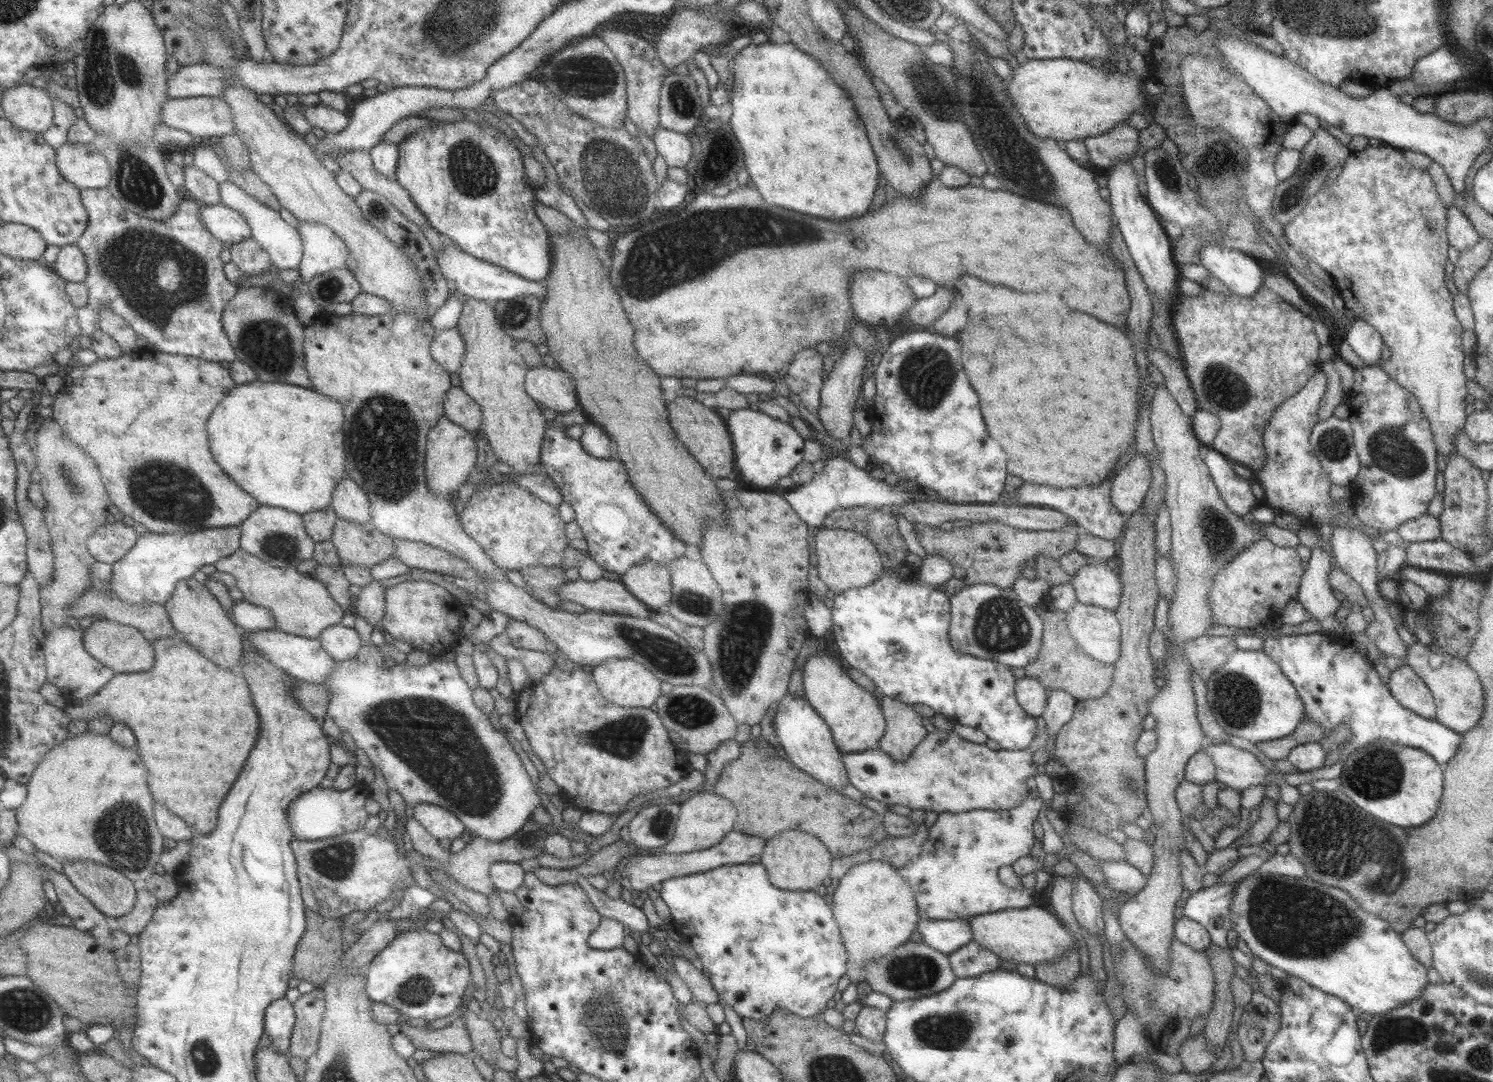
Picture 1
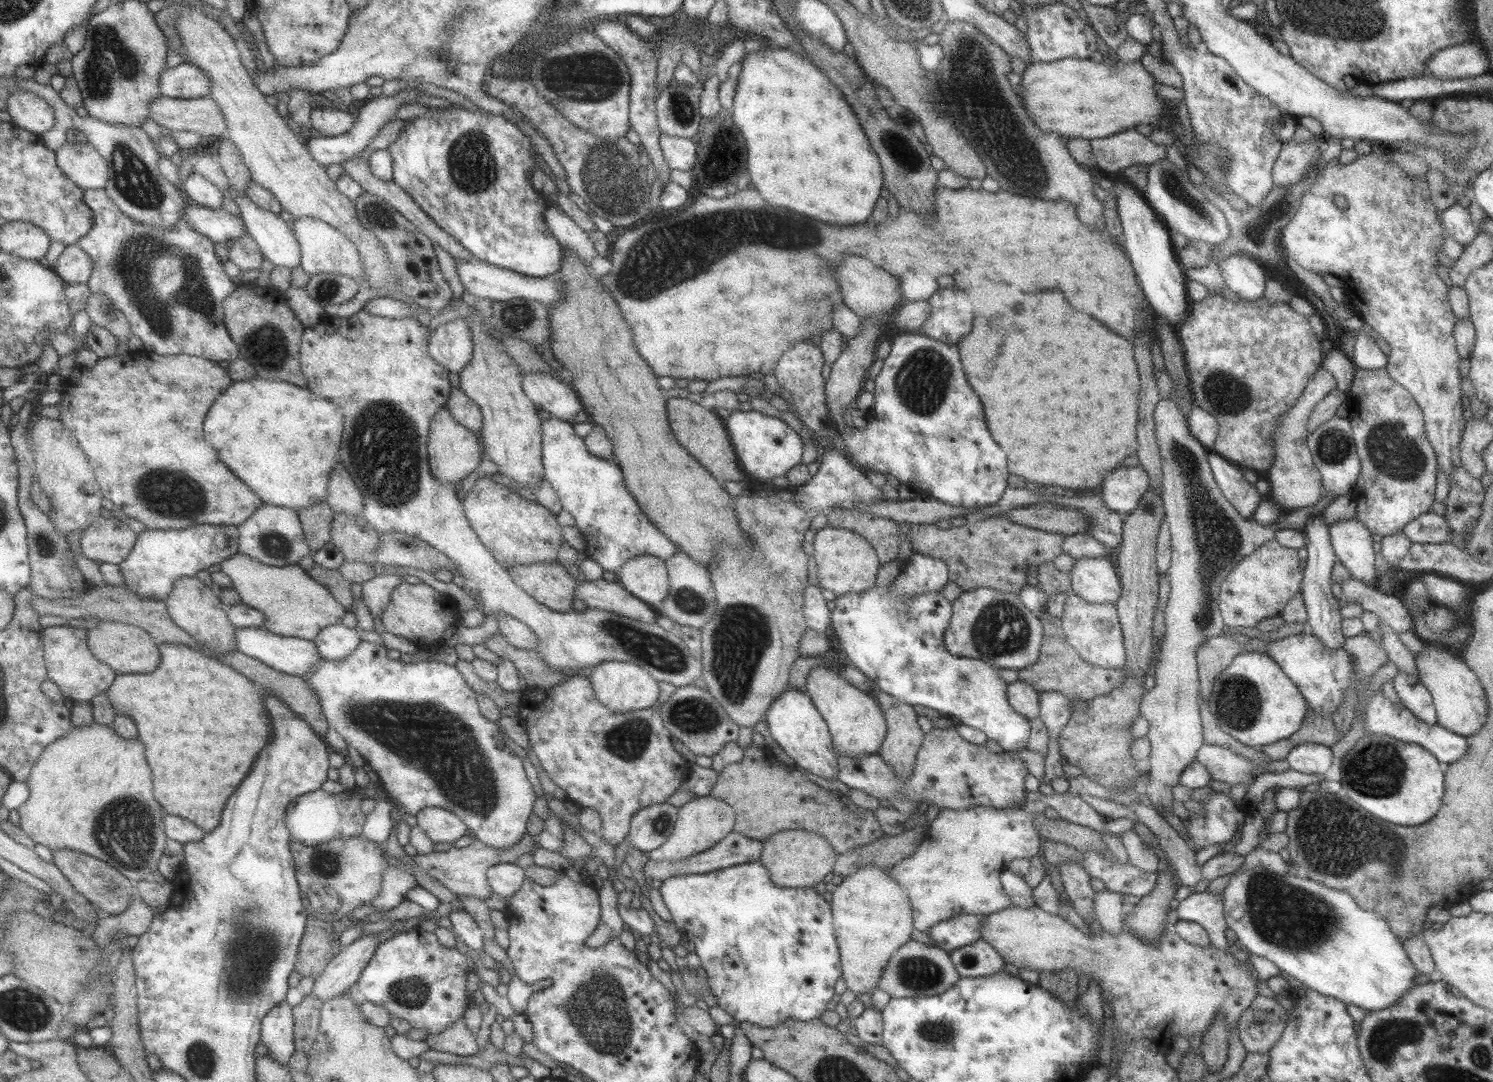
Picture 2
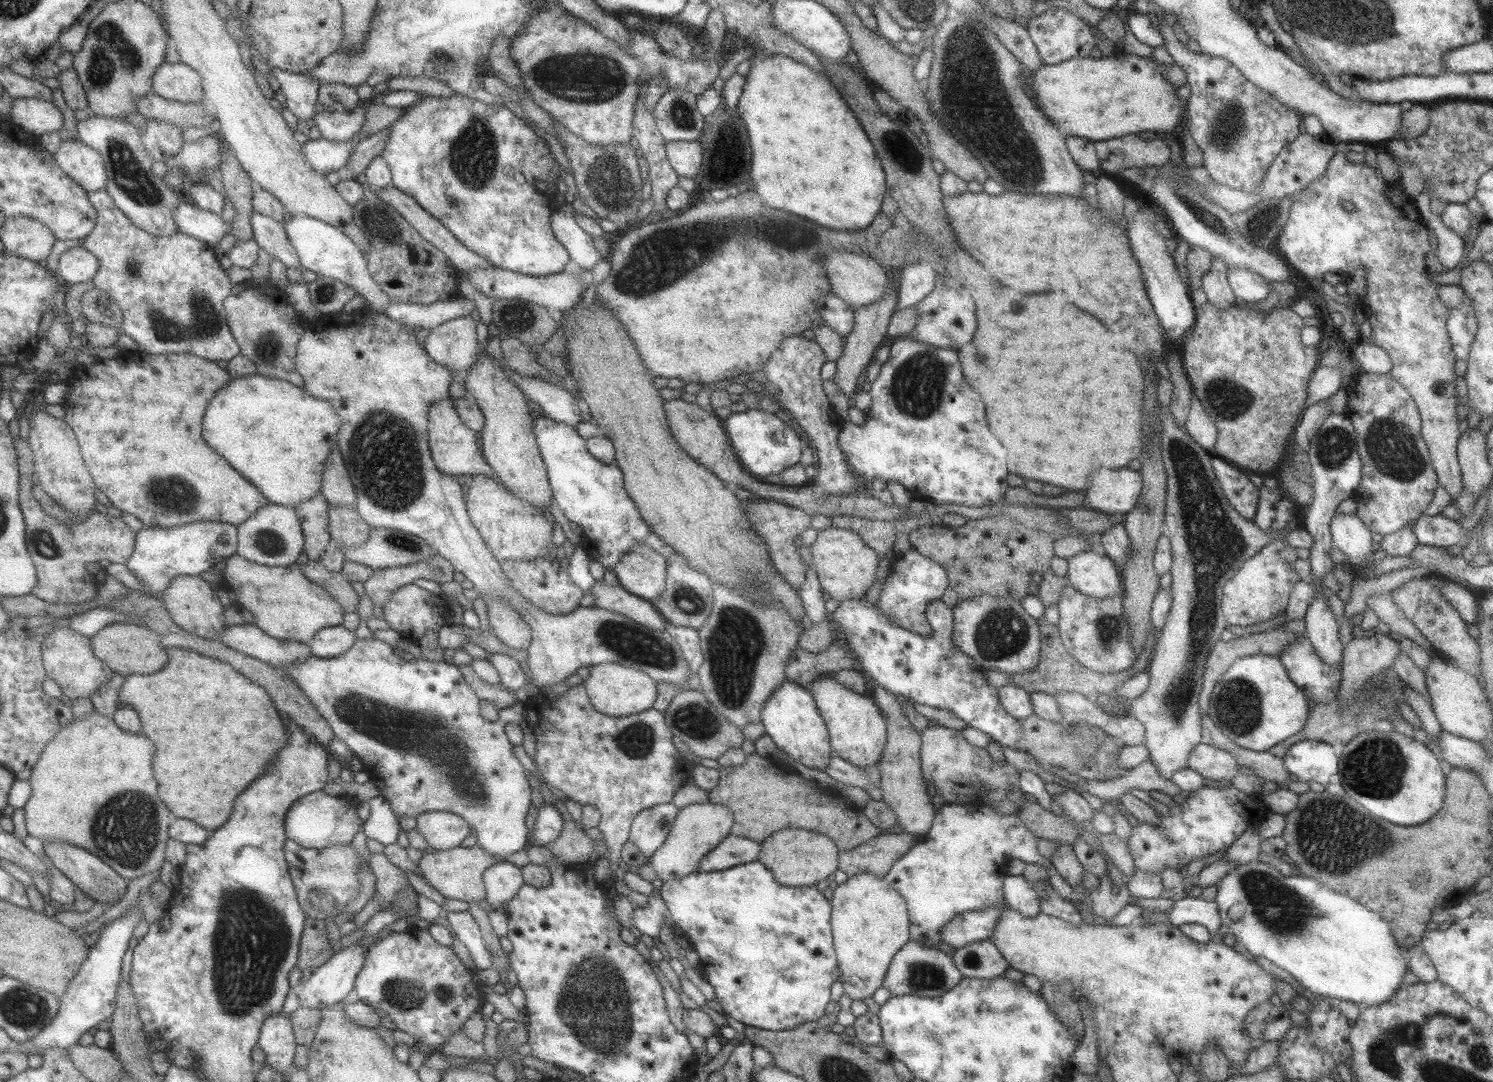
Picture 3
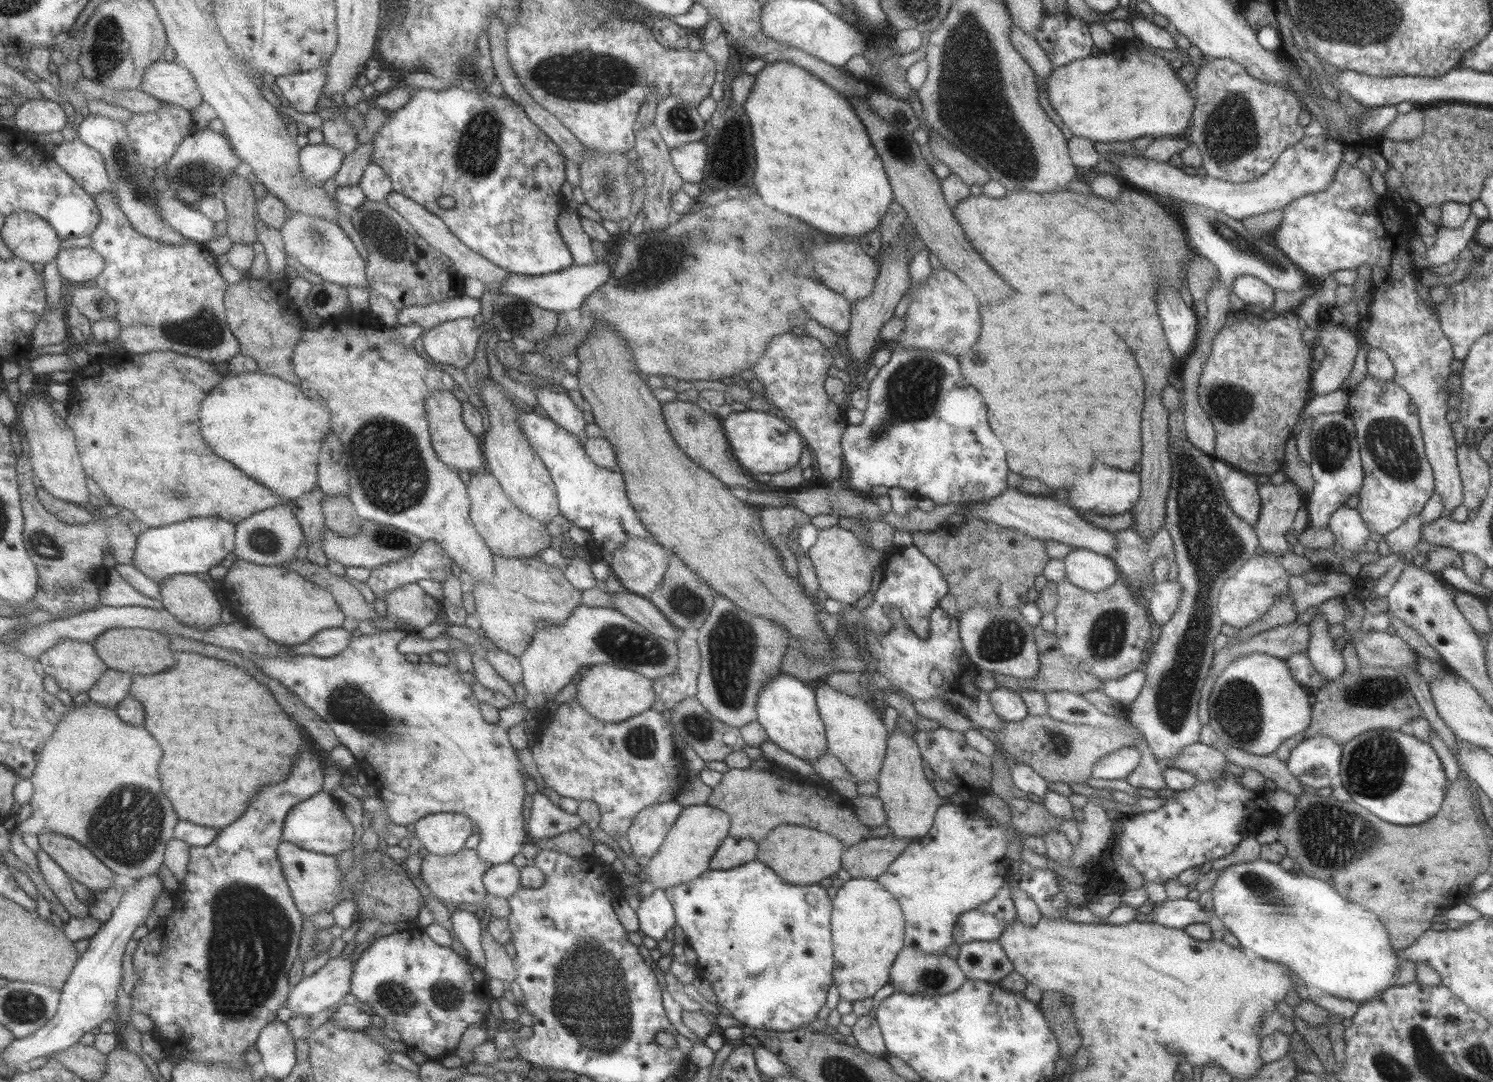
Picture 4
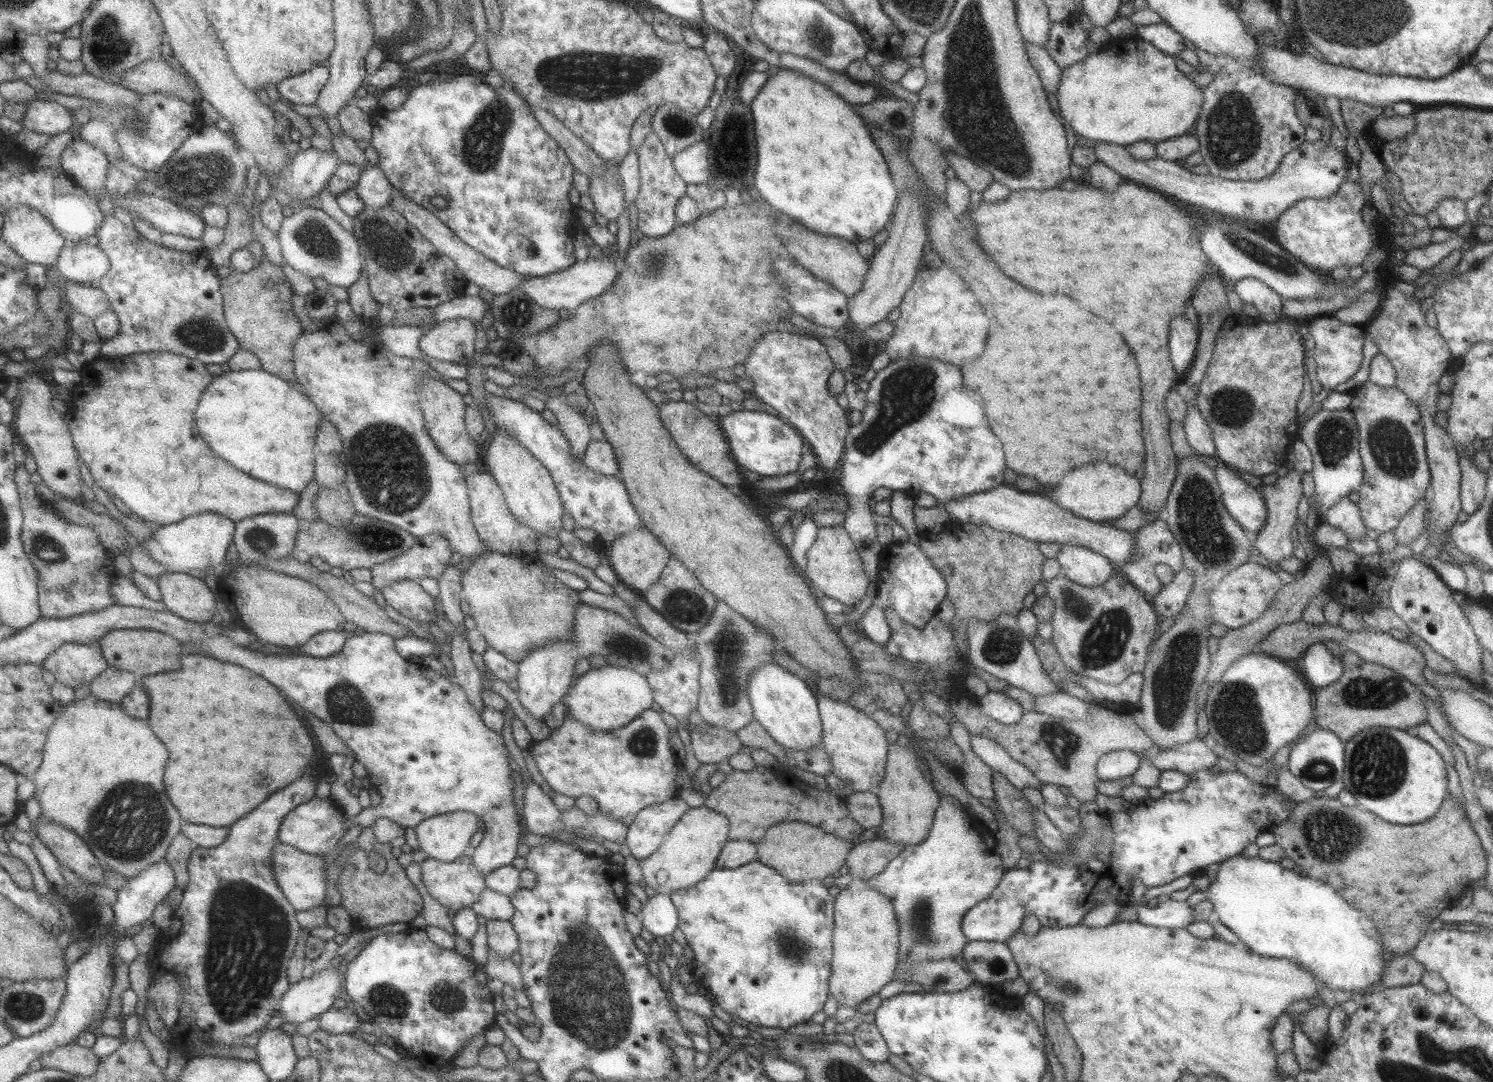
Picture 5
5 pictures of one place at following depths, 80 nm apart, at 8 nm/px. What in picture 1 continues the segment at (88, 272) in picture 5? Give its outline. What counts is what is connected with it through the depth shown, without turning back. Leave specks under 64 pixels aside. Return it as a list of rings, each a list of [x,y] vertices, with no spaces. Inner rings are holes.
[[[78,244],[61,247],[52,267],[68,282],[84,282],[88,275],[87,259]]]

